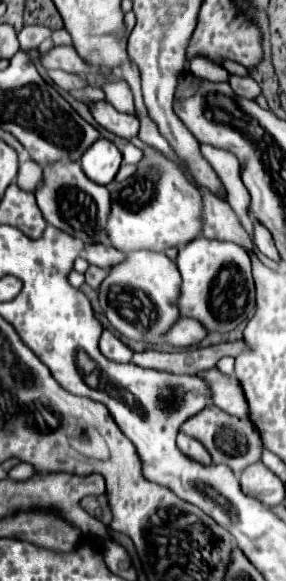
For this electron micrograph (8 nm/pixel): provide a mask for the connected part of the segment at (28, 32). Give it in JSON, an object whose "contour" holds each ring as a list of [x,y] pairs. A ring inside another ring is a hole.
{"contour":[[[24,26],[18,32],[20,48],[22,50],[36,50],[42,40],[50,38],[50,34],[52,34],[52,30],[50,28],[44,28],[44,26]]]}

